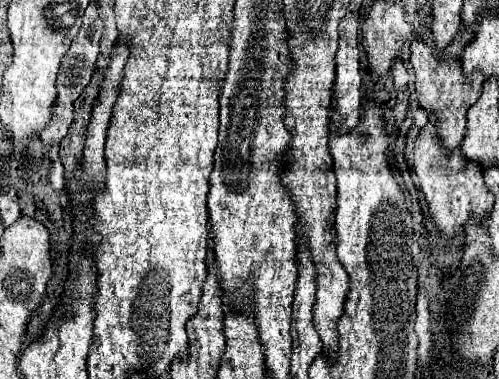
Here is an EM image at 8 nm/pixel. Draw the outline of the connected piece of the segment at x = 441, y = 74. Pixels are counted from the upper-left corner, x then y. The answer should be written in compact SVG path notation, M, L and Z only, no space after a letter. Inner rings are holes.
M413 42L411 44L411 66L415 70L415 92L417 92L417 102L419 108L427 112L427 116L435 116L437 120L437 138L447 150L457 150L463 142L465 136L465 114L471 104L481 94L483 88L483 75L480 72L473 72L471 80L463 78L461 64L457 58L437 54L433 48L425 46L423 42ZM465 80L465 84L463 84Z

